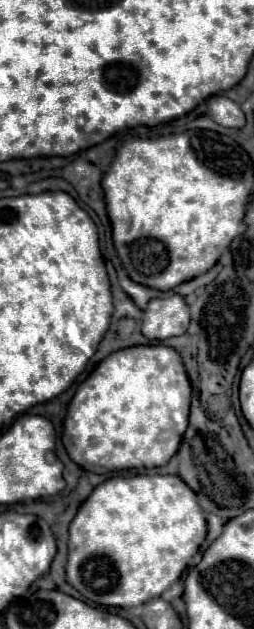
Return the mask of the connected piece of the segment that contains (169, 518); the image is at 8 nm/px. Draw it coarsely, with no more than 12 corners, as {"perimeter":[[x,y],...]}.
{"perimeter":[[179,476],[109,478],[69,526],[87,600],[159,598],[209,514]]}

